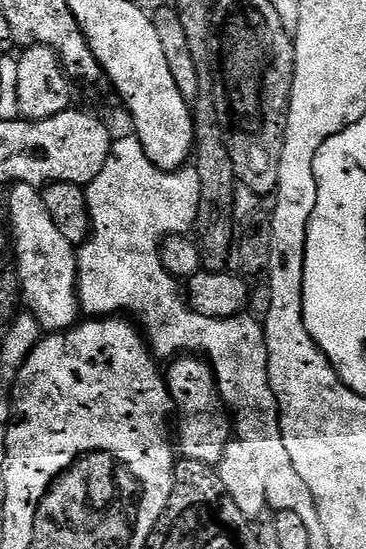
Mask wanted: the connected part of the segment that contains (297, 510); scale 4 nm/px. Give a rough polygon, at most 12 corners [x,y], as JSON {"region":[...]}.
{"region":[[137,136],[85,185],[81,311],[214,370],[267,509],[317,521],[268,378],[263,325],[204,318],[162,265],[198,172]]}

